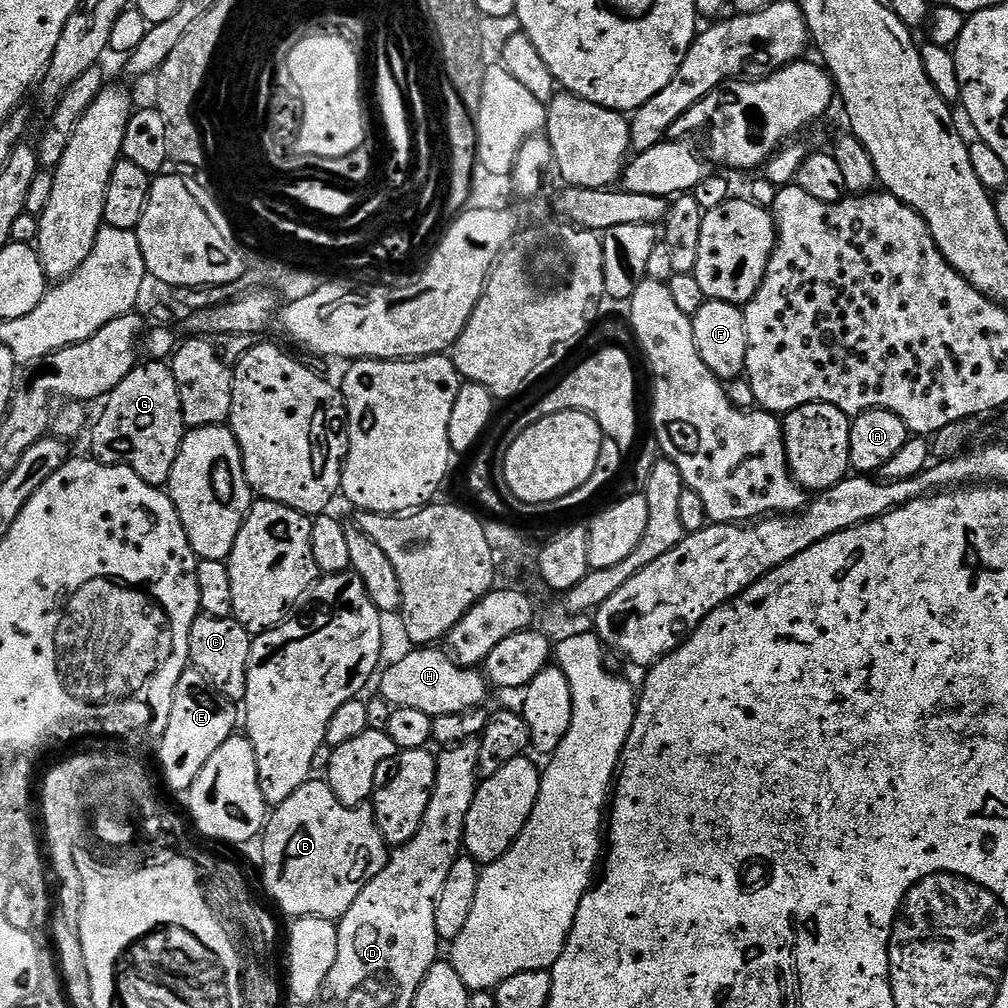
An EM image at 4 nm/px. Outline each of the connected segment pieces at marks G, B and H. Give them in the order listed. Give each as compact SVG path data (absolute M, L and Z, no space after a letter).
M149 359L147 363L137 363L103 401L104 409L90 428L91 455L102 464L126 465L147 484L164 486L170 470L174 470L174 458L178 458L186 425L171 367L159 359Z
M320 778L309 780L308 783L302 785L298 790L294 790L294 794L290 794L290 798L286 798L286 802L275 805L274 811L269 815L265 823L262 833L263 840L264 884L268 887L269 894L276 899L277 906L288 915L288 918L317 916L318 918L326 918L333 922L339 921L340 917L346 914L346 910L350 910L350 906L354 906L354 898L358 898L358 894L362 894L364 887L388 865L390 855L389 845L385 844L384 836L378 830L376 815L372 812L371 807L361 806L359 808L351 808L342 802L338 802L338 798L334 798L334 790L331 786Z
M432 646L413 647L408 650L412 652L406 653L401 660L394 661L388 669L385 667L378 676L378 695L393 708L422 710L422 714L431 717L458 714L458 710L481 707L485 703L485 677L479 671L463 668L447 651L436 650Z

